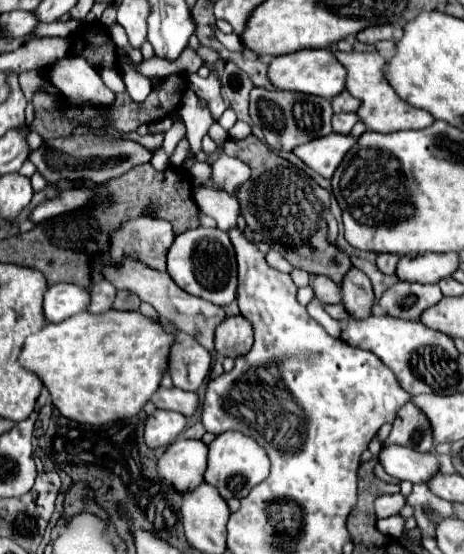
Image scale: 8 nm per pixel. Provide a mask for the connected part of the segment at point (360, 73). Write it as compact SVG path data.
M333 49L333 53L337 55L339 63L347 69L347 85L345 85L347 91L353 97L361 99L357 117L365 123L367 129L377 131L377 133L393 133L393 131L403 131L403 129L425 129L435 121L427 111L411 107L409 103L399 99L399 95L393 91L393 87L387 83L383 75L385 59L379 53L359 53L359 51L341 53L339 49Z

